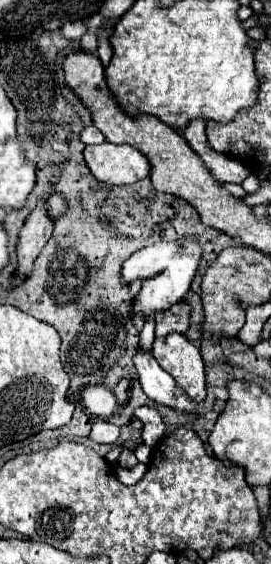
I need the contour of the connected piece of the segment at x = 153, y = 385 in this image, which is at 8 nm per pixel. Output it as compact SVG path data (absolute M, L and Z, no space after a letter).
M140 352L134 356L134 366L140 376L142 390L150 400L154 400L160 406L174 408L186 414L200 414L204 412L204 406L198 402L192 402L180 386L176 386L174 378L160 368L160 364L154 360L150 352Z

